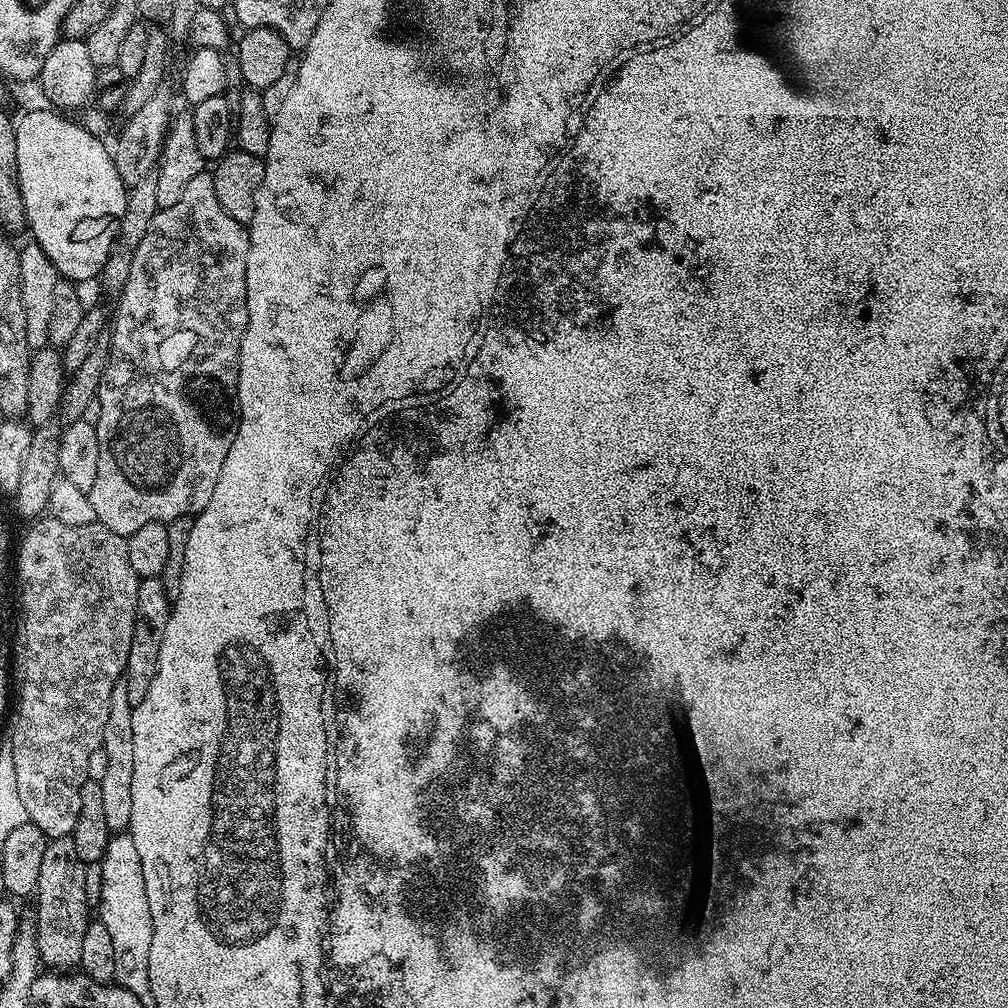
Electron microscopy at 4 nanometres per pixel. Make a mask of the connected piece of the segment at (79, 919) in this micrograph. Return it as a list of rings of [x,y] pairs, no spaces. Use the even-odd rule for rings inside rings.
[[[59,836],[49,839],[34,893],[35,899],[38,898],[34,927],[41,963],[55,971],[75,969],[81,960],[82,941],[90,923],[85,870],[86,867],[78,858],[71,837]]]

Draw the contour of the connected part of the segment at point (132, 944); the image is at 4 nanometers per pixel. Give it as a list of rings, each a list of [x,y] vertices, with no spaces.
[[[116,834],[106,846],[106,854],[100,861],[102,872],[99,923],[106,926],[107,933],[114,941],[115,983],[130,990],[145,1006],[152,1003],[150,990],[150,938],[152,937],[152,919],[150,902],[146,902],[146,882],[142,882],[142,861],[138,859],[138,850],[134,847],[131,834]]]

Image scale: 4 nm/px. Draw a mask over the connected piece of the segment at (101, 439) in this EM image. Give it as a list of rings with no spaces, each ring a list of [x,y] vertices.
[[[211,171],[199,172],[182,190],[182,198],[174,202],[174,206],[159,209],[150,220],[150,226],[143,235],[142,242],[134,251],[130,265],[130,276],[118,293],[120,305],[116,308],[116,316],[111,317],[110,327],[113,342],[110,346],[109,362],[102,374],[101,385],[98,386],[95,403],[100,409],[101,417],[96,424],[98,434],[98,478],[94,486],[87,492],[90,506],[94,506],[96,523],[114,530],[114,534],[127,538],[134,530],[148,525],[150,522],[168,524],[183,516],[195,517],[202,511],[206,502],[214,498],[214,486],[218,486],[218,474],[222,474],[222,462],[226,462],[226,454],[230,454],[232,440],[236,436],[238,423],[238,405],[236,403],[236,387],[238,386],[238,370],[240,369],[240,347],[244,331],[248,325],[248,307],[246,306],[246,258],[248,257],[248,228],[239,224],[226,210],[222,210],[222,202],[218,202],[218,194],[214,194],[214,182]]]

